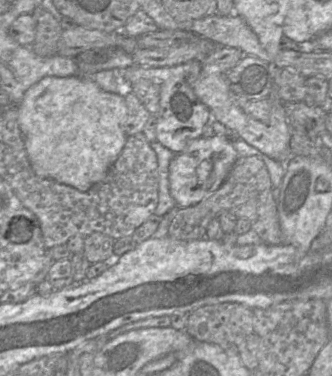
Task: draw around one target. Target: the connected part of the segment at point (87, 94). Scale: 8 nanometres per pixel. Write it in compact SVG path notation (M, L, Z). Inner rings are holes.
M78 76L44 77L26 90L18 104L18 125L33 171L81 192L102 181L121 153L128 137L124 132L126 115L124 96L103 91L91 78Z

